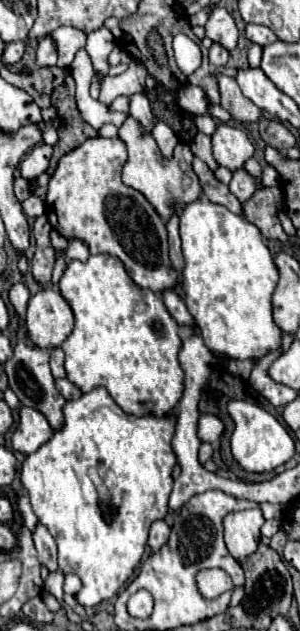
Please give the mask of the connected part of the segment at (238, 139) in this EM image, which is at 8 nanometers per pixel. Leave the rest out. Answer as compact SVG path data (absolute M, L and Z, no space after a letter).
M225 123L217 125L215 133L211 135L211 145L215 161L231 171L241 169L243 161L253 157L253 145L249 137L241 129L235 129Z

